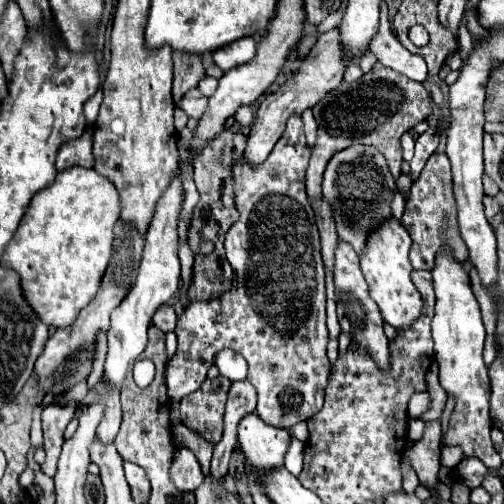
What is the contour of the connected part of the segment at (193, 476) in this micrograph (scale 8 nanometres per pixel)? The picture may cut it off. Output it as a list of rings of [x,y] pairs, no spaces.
[[[178,450],[176,452],[174,470],[170,476],[172,476],[174,486],[182,492],[194,492],[204,480],[200,464],[190,450]]]

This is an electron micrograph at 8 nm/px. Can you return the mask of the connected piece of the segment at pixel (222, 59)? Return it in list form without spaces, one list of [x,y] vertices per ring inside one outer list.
[[[250,36],[248,38],[240,38],[240,40],[220,48],[220,50],[212,52],[214,64],[220,66],[224,72],[228,72],[230,68],[248,64],[256,56],[256,46],[258,46],[258,42],[254,38],[250,38]]]

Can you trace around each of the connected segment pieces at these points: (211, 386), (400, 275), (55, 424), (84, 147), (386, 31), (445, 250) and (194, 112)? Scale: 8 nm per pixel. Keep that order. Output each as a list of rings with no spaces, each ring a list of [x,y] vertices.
[[[204,380],[198,390],[184,396],[180,400],[182,424],[198,430],[206,440],[218,442],[230,384],[230,380]]]
[[[390,218],[386,220],[368,240],[368,246],[362,254],[362,272],[366,276],[368,288],[370,288],[370,296],[372,300],[378,304],[380,314],[384,318],[384,322],[388,322],[394,328],[408,328],[408,324],[414,324],[414,320],[418,320],[418,316],[422,316],[422,294],[414,288],[414,282],[410,280],[410,272],[414,270],[414,266],[410,264],[408,252],[410,252],[410,236],[406,232],[406,228]]]
[[[68,402],[66,406],[50,404],[42,412],[46,460],[40,466],[40,470],[44,474],[48,474],[50,478],[54,478],[54,474],[56,474],[56,462],[58,462],[58,456],[60,456],[60,450],[62,450],[62,444],[64,444],[64,430],[66,430],[68,422],[74,418],[76,406],[78,406],[78,402]]]
[[[86,128],[80,138],[68,140],[62,144],[56,156],[56,170],[66,170],[74,164],[92,168],[94,156],[92,156],[92,128]]]
[[[382,2],[382,8],[380,8],[380,32],[370,42],[368,50],[376,54],[380,64],[390,66],[396,72],[400,72],[400,74],[404,74],[404,76],[408,76],[408,78],[412,78],[416,82],[426,82],[426,78],[428,78],[426,62],[422,60],[422,56],[408,52],[400,44],[400,40],[394,36],[391,26],[388,8]]]
[[[442,236],[442,248],[436,256],[436,268],[432,270],[434,290],[436,290],[436,316],[432,320],[432,338],[434,338],[434,358],[440,366],[440,384],[442,388],[456,396],[456,408],[450,416],[450,428],[444,436],[444,444],[458,444],[466,456],[480,458],[490,470],[500,468],[502,458],[498,456],[490,440],[490,382],[488,370],[482,360],[486,330],[480,318],[478,300],[472,294],[468,270],[462,262],[454,260],[452,248]]]
[[[190,90],[186,92],[186,96],[182,98],[182,102],[178,104],[190,118],[194,120],[200,120],[206,112],[206,104],[208,104],[208,98],[202,96],[198,90]]]

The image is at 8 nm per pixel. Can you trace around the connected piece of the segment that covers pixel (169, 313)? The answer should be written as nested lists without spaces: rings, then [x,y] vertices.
[[[160,306],[152,318],[154,326],[158,326],[162,332],[174,332],[176,328],[176,322],[178,322],[178,316],[174,312],[172,306]]]

